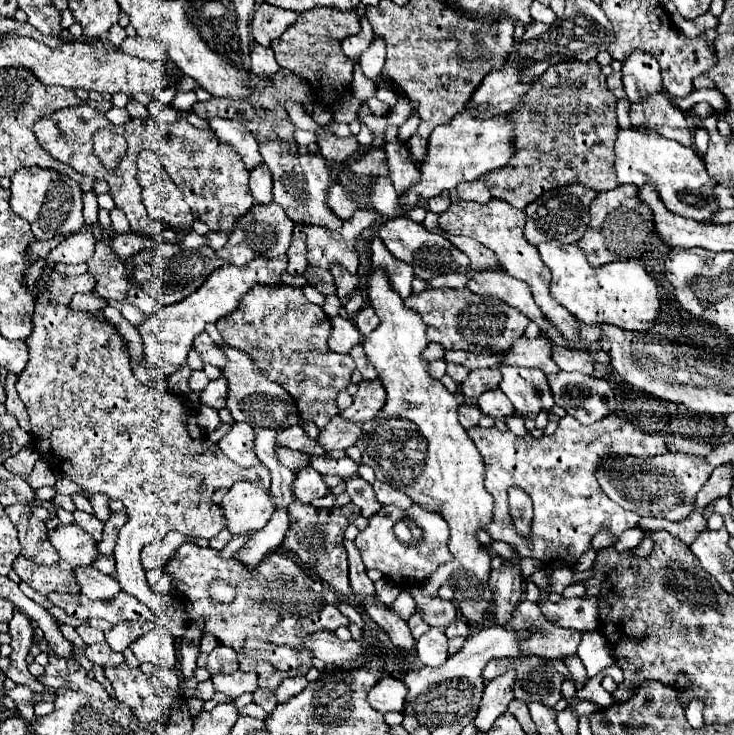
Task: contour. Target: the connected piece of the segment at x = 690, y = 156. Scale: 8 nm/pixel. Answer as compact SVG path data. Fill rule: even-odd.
M619 129L619 137L615 141L615 173L619 183L631 183L637 187L651 179L657 185L665 207L677 215L703 221L717 211L713 195L717 183L707 175L699 153L661 135L643 133L637 129Z

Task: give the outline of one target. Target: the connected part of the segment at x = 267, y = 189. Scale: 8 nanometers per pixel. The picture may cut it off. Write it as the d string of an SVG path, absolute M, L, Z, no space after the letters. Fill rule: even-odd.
M259 165L251 171L251 177L249 177L249 189L251 189L251 195L255 199L255 203L261 203L261 205L267 205L273 201L273 183L271 183L271 173L267 169L267 165Z

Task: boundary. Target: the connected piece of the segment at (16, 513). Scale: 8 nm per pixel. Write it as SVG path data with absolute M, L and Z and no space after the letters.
M17 503L17 505L7 507L5 511L19 531L19 541L23 547L21 555L39 565L53 565L59 559L59 555L49 543L49 533L47 533L45 523L33 517L31 505Z

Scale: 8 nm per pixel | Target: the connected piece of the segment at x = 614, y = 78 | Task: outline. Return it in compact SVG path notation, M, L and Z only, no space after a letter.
M613 73L613 75L607 79L607 87L609 87L609 91L611 91L617 99L623 99L623 97L625 97L623 81L621 81L621 73Z

